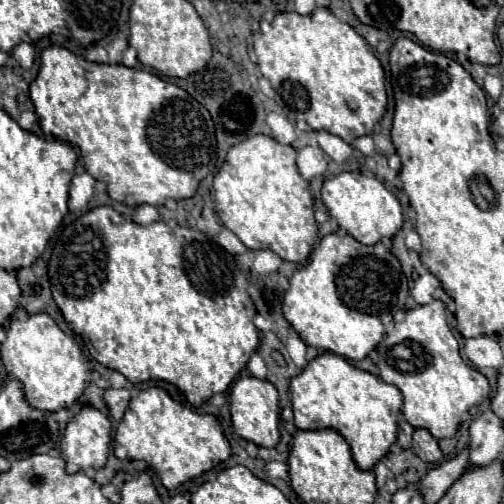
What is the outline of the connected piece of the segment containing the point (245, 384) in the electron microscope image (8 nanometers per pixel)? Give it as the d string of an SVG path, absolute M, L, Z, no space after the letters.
M241 377L235 381L231 389L231 421L235 433L245 439L253 441L257 447L275 447L279 443L279 395L277 389L265 381L255 377Z

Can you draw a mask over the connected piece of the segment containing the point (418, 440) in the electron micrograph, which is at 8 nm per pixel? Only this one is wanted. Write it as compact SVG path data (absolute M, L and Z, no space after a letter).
M415 429L413 433L413 451L417 453L419 459L435 465L443 459L443 453L437 445L437 439L427 431L427 429Z

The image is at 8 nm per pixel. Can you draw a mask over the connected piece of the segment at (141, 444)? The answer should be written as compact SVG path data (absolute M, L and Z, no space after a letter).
M149 387L131 399L129 409L115 429L113 453L117 459L145 461L161 477L163 487L173 491L217 463L227 461L231 447L213 415L199 415L189 405L171 399L161 387Z

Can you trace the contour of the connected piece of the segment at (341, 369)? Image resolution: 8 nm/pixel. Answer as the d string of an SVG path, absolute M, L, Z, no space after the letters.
M325 353L309 361L305 371L291 381L291 403L297 429L339 431L351 447L355 465L361 471L371 471L397 439L397 417L391 407L403 407L403 395L397 387L353 367L343 357Z

